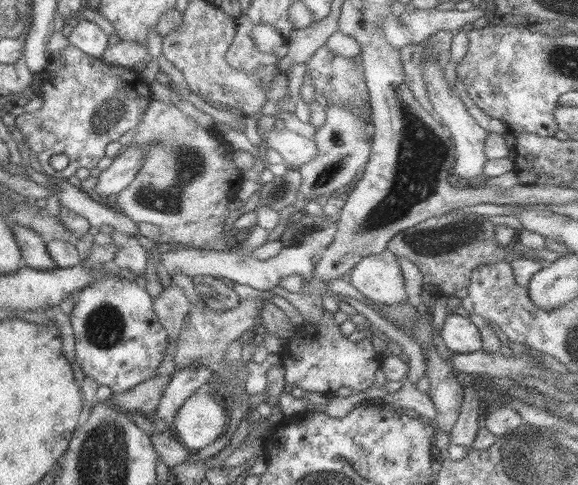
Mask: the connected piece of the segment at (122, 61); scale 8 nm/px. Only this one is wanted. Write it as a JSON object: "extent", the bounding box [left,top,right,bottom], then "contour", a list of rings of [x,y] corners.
{"extent":[100,40,154,69],"contour":[[[120,40],[119,43],[108,46],[100,59],[107,64],[131,69],[134,65],[142,62],[149,67],[154,67],[152,66],[152,59],[154,57],[150,55],[146,45],[140,45],[126,40]]]}

